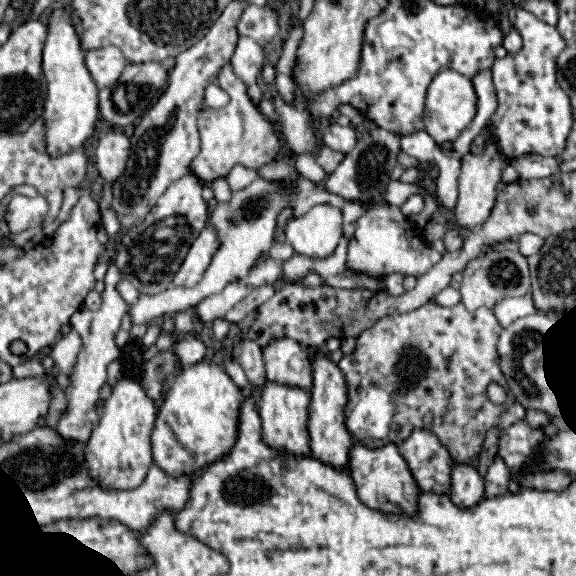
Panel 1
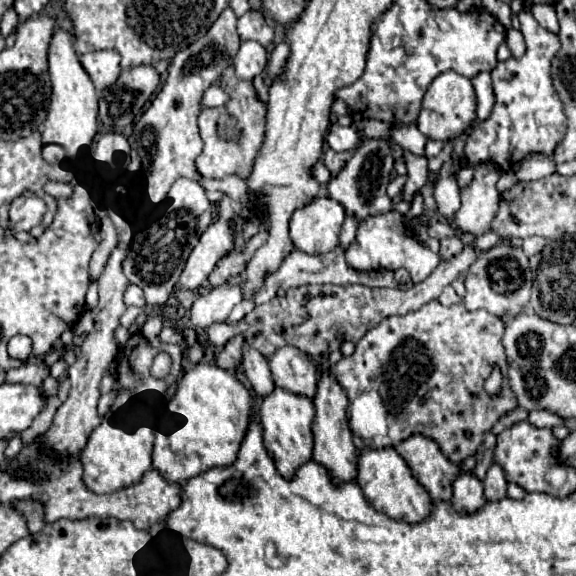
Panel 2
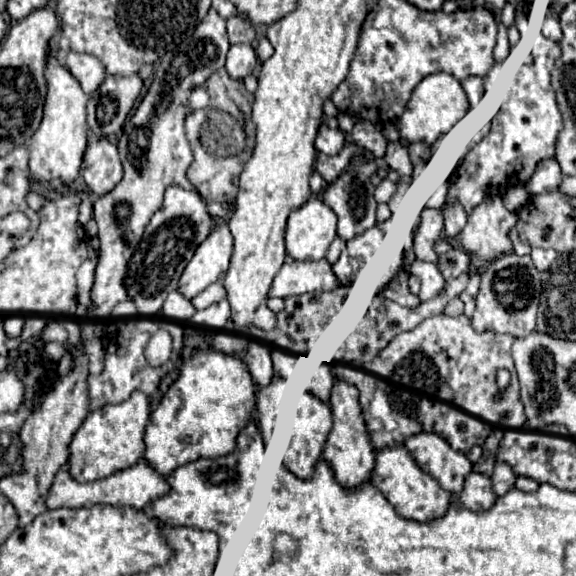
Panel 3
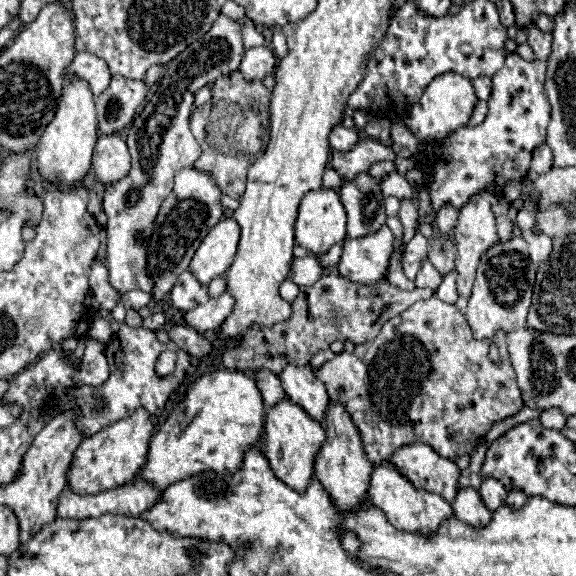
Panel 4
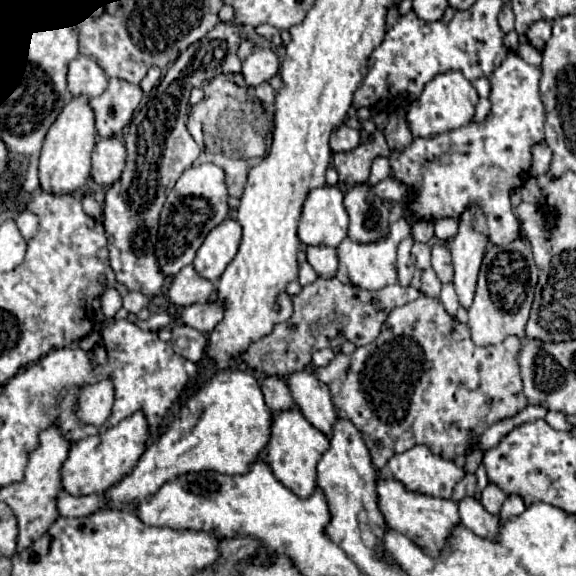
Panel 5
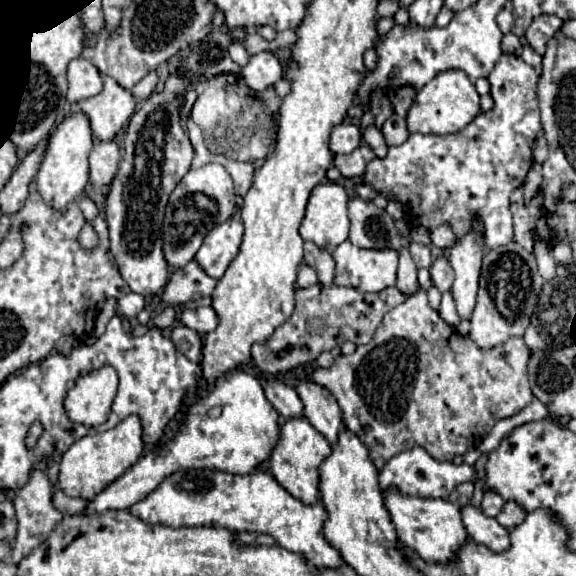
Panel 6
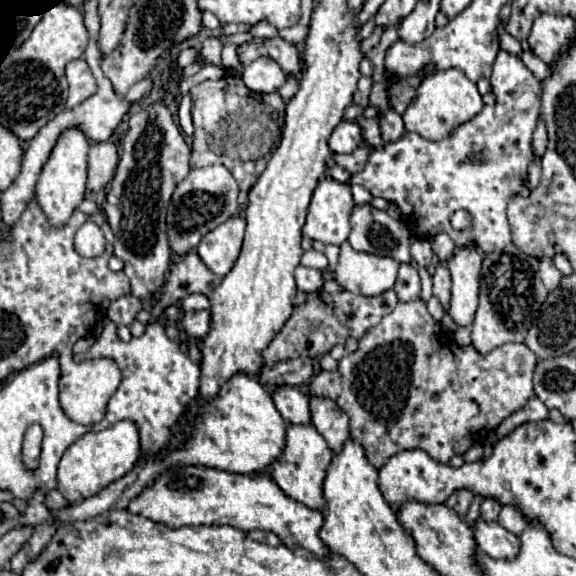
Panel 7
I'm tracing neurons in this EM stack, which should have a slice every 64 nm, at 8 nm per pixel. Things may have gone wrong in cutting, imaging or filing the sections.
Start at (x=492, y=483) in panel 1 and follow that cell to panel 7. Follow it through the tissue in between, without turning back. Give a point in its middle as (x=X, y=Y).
(x=490, y=510)

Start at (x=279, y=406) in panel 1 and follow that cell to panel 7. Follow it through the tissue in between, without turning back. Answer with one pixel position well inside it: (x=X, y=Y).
(x=299, y=473)

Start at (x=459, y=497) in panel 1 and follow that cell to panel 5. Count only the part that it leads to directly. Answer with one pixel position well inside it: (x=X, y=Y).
(x=473, y=515)

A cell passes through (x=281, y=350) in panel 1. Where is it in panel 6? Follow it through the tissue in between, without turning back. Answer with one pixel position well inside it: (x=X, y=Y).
(x=322, y=410)

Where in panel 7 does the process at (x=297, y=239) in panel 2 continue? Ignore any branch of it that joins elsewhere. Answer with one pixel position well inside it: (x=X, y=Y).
(x=329, y=221)

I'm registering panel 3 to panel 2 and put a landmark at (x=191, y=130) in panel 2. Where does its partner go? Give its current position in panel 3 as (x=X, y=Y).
(x=182, y=135)

